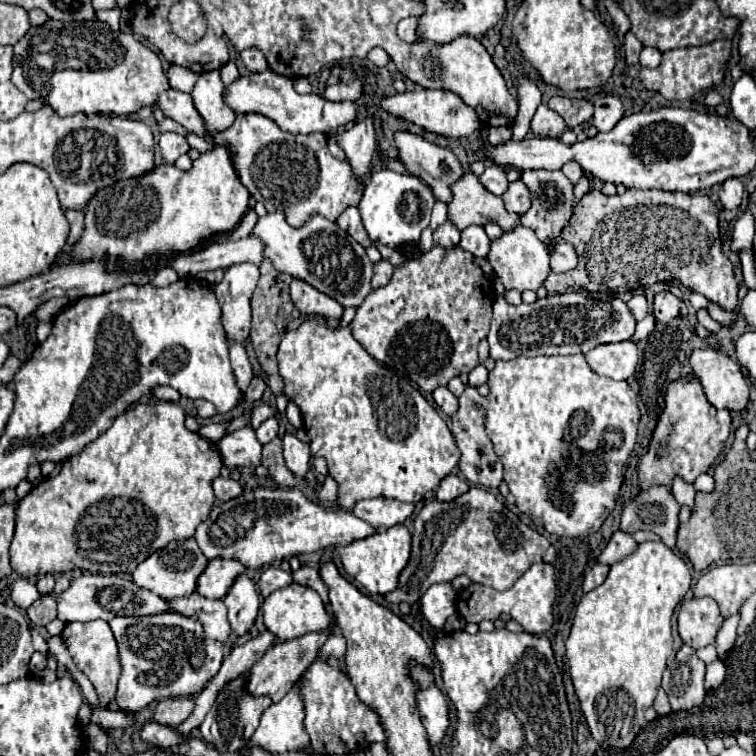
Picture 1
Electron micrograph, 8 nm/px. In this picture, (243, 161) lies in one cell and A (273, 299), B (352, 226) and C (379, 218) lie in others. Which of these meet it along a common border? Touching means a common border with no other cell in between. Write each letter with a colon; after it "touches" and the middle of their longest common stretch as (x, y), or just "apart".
A: apart
B: touches (345, 209)
C: touches (362, 195)

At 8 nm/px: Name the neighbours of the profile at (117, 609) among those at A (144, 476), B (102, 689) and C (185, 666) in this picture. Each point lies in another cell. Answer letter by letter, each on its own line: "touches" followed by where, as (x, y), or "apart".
A: touches (103, 573)
B: touches (87, 621)
C: touches (141, 615)

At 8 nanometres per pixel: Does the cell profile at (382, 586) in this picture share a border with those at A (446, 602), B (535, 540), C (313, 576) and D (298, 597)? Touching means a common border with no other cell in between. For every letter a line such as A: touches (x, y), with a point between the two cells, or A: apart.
A: apart
B: touches (400, 574)
C: apart
D: apart

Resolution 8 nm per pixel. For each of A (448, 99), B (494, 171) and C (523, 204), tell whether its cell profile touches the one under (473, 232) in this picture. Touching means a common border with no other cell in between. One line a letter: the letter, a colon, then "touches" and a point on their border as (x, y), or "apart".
A: apart
B: apart
C: apart

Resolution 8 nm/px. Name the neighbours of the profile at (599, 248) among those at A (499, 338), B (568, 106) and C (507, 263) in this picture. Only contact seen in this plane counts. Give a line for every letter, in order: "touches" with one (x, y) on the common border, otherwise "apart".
A: touches (567, 290)
B: apart
C: touches (546, 278)

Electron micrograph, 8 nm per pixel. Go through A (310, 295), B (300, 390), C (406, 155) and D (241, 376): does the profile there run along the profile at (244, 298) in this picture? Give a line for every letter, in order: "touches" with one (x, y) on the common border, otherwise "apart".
A: apart
B: apart
C: apart
D: touches (238, 343)

